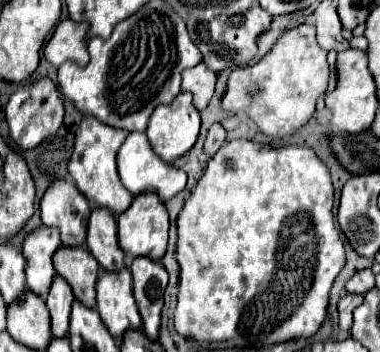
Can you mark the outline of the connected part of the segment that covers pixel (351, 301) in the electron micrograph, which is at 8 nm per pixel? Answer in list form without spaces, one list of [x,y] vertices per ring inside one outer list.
[[[343,295],[339,299],[339,327],[343,331],[349,331],[351,329],[351,323],[353,323],[353,311],[355,307],[359,307],[363,303],[363,295]]]

